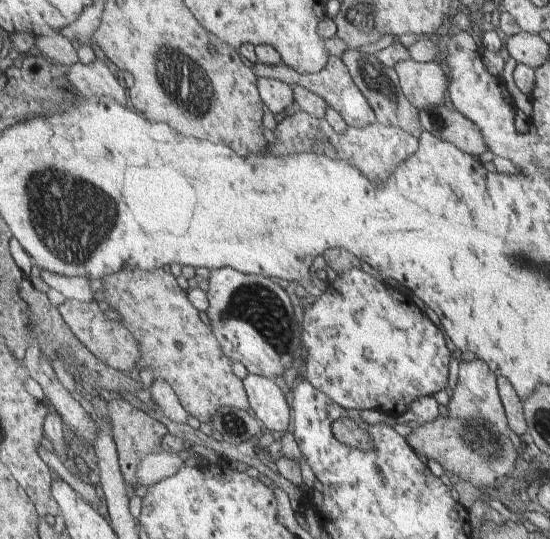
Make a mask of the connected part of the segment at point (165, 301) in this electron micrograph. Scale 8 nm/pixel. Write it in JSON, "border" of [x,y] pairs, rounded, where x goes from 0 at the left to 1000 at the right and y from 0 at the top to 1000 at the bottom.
{"border":[[[233,495],[213,510],[198,512],[187,518],[193,519],[193,525],[189,527],[189,536],[173,545],[175,560],[191,560],[196,562],[198,568],[205,570],[205,590],[224,592],[225,605],[245,623],[245,629],[251,629],[255,646],[258,647],[258,659],[251,668],[253,683],[247,685],[247,692],[244,694],[245,698],[249,698],[251,701],[255,699],[249,696],[249,690],[256,685],[276,685],[280,705],[298,705],[307,711],[307,714],[311,714],[311,718],[322,731],[322,737],[327,740],[331,755],[342,764],[342,768],[360,777],[365,783],[367,790],[373,790],[373,787],[376,785],[385,785],[387,776],[391,776],[391,772],[396,772],[396,766],[411,755],[420,755],[424,759],[431,757],[445,763],[458,759],[458,748],[455,746],[455,737],[451,735],[451,725],[445,718],[444,705],[436,705],[435,698],[427,694],[427,686],[424,686],[424,670],[409,655],[400,629],[395,627],[389,612],[385,609],[380,609],[380,605],[376,605],[376,601],[369,597],[369,586],[365,586],[362,571],[358,571],[358,568],[355,568],[355,564],[347,560],[347,553],[344,553],[340,540],[329,534],[329,527],[325,527],[325,519],[322,519],[322,512],[318,512],[318,508],[313,508],[307,499],[300,495],[269,506],[260,506],[256,501],[253,501],[253,497],[236,499]]]}

